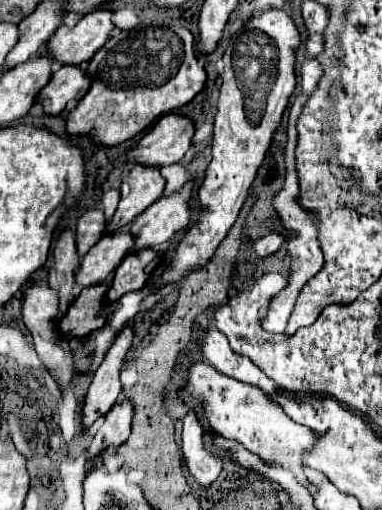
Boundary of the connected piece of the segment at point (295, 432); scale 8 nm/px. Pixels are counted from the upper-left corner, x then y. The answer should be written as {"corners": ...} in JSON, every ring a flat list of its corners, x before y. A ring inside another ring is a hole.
{"corners":[[193,362,187,368,187,386,185,390,193,400,199,400,203,404,203,412,211,424,211,428,221,434,223,438,233,438,241,442,249,452,281,464,283,468,291,470,301,484,309,484,303,474,303,454,315,444,315,434,295,424,277,404,273,404,257,386,243,384,239,380,227,378,213,370,205,362]]}

